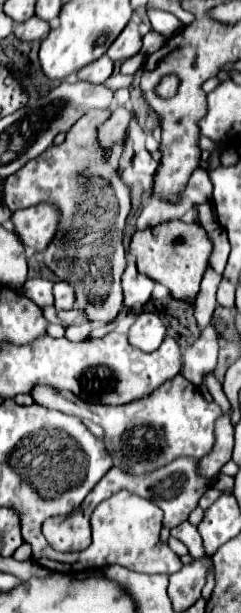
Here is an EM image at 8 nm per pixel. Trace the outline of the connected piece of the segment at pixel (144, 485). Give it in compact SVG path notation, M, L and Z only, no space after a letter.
M178 458L170 466L164 466L162 470L156 470L152 474L144 474L144 478L142 476L134 476L134 474L126 474L126 472L122 472L118 468L112 468L96 484L96 488L86 496L86 498L90 498L90 502L86 502L86 506L94 506L96 508L102 500L110 498L112 494L116 494L120 490L128 490L128 492L132 492L136 496L144 496L144 498L156 502L164 510L164 520L162 520L164 528L172 530L178 524L186 522L188 514L198 506L198 500L208 490L208 486L212 486L212 480L204 480L204 478L198 476L196 460L192 460L192 458Z

